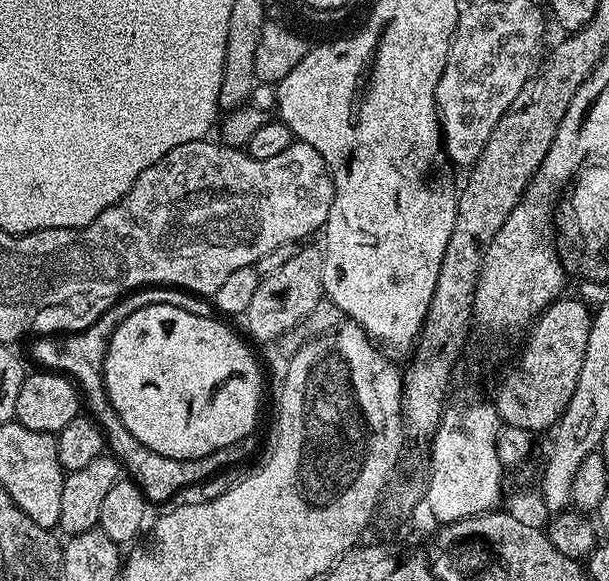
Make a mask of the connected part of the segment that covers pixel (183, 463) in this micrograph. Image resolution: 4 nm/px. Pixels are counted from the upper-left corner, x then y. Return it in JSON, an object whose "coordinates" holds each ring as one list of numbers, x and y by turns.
{"coordinates":[[145,286,123,296,117,304,110,306,110,310,106,310,106,314,102,314,98,318,98,322,86,326,86,330,55,336,36,336,31,343,33,342,32,356,40,363,37,365,41,369,61,373,69,377,76,385,82,397,83,407,87,409,98,427,104,430,107,451,120,461,121,469,142,490,144,499,148,501,149,505,156,506,163,500,178,495,183,488,192,488,195,484,210,479,215,472,220,472,223,468,230,467,231,464,242,463,251,454,252,448,251,443,241,442,226,446,222,450,214,450,202,458,175,460,150,450,150,446,142,446,142,442,138,442,138,438,134,438,134,434,130,434,130,430,126,430,126,426,122,426,122,418,118,418,118,414,106,394,104,355,108,349,108,340,114,334,116,327,122,322,126,322,126,318,130,318,130,314,134,314,134,310,151,304,173,304,199,316,207,316,210,312,209,301,194,292,185,292,183,288,171,286]]}

